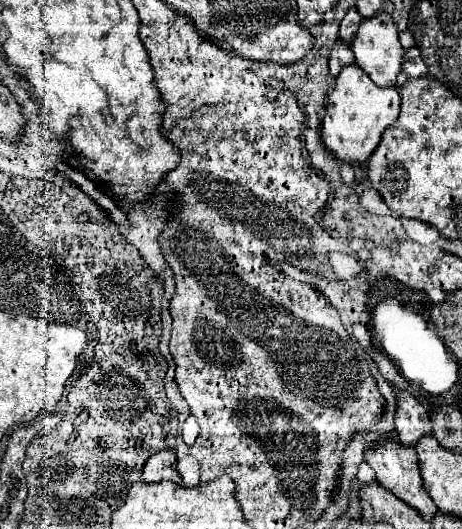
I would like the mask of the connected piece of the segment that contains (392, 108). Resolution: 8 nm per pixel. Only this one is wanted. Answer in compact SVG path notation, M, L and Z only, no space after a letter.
M357 65L345 67L335 79L335 89L329 93L325 117L321 121L321 141L345 163L365 163L377 149L383 131L399 117L401 97L397 89L379 89Z

